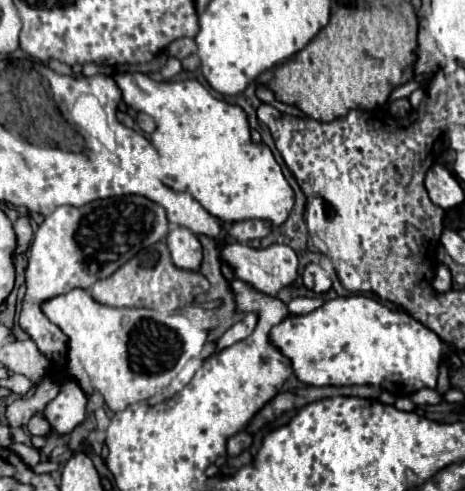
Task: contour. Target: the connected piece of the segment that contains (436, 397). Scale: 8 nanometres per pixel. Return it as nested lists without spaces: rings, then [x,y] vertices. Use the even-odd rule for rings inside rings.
[[[424,388],[420,391],[417,391],[414,393],[414,395],[411,395],[411,399],[418,406],[428,404],[437,405],[442,402],[442,397],[440,394],[436,390],[429,388]]]

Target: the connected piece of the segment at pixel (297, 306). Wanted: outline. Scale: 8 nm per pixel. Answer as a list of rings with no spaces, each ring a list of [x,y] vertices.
[[[298,297],[292,299],[287,307],[293,315],[306,315],[306,313],[312,313],[316,311],[318,307],[324,305],[324,299],[322,297]]]

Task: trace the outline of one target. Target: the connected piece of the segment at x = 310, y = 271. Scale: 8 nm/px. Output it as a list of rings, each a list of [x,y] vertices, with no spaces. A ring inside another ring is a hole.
[[[308,263],[306,265],[306,269],[302,273],[302,281],[308,289],[312,289],[316,293],[326,293],[332,287],[330,275],[318,263]]]

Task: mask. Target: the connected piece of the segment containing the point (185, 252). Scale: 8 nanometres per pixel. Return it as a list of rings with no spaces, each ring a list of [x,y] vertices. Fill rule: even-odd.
[[[172,227],[172,231],[166,237],[166,245],[176,267],[190,271],[200,269],[202,245],[192,231],[188,231],[186,227]]]

